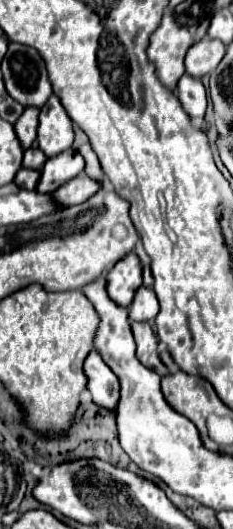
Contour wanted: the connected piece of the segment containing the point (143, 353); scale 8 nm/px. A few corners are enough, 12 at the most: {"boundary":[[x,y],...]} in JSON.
{"boundary":[[131,321],[137,357],[143,365],[165,377],[151,325]]}

